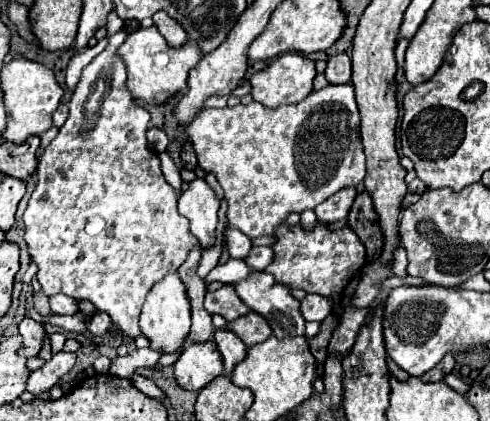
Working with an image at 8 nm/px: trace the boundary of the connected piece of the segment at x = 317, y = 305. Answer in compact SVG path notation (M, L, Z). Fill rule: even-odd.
M307 294L301 302L301 312L305 320L323 322L331 314L331 300L321 294Z

